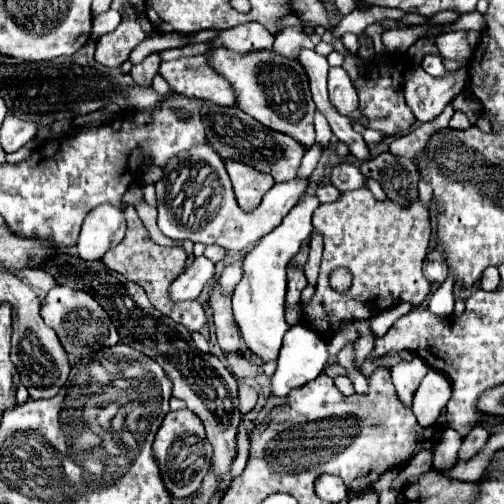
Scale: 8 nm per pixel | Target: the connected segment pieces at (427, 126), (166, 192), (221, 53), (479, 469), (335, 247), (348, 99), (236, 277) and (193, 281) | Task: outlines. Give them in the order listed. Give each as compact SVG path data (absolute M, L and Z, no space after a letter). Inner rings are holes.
M448 105L442 115L438 115L438 117L436 117L434 121L430 121L430 123L422 123L420 127L414 127L408 137L396 137L396 139L392 141L392 145L390 145L390 153L392 153L392 155L400 155L400 157L408 157L408 159L412 159L414 163L418 163L418 157L424 155L428 137L430 137L432 133L438 133L440 129L446 129L452 115L454 115L454 109Z
M208 143L194 145L192 149L180 153L180 157L172 157L172 161L168 161L162 171L162 179L154 183L160 231L170 239L188 239L192 243L202 245L220 245L232 251L244 251L260 237L276 229L284 215L296 205L300 195L310 185L306 179L276 183L264 195L260 209L246 213L236 205L236 197L224 161Z
M220 47L208 53L208 61L222 77L232 83L238 95L238 107L244 113L252 115L256 121L272 131L294 137L296 141L300 141L300 145L304 145L304 149L310 149L314 145L316 105L312 101L306 71L296 59L286 59L272 51L254 51L240 55Z
M488 441L488 443L484 445L484 449L478 451L478 455L474 455L474 457L468 459L468 461L458 461L452 469L446 469L446 471L442 471L442 473L444 473L444 477L448 477L448 479L476 481L476 479L482 477L484 469L488 467L488 463L492 461L492 457L494 457L496 451L498 451L498 449L496 449L496 443L494 443L494 441Z
M364 187L346 191L336 201L320 205L312 223L314 231L324 239L324 255L314 297L308 303L300 301L300 321L310 323L320 337L324 337L324 333L330 337L342 321L372 319L380 311L400 303L416 307L430 295L432 283L422 275L422 261L432 233L428 205L414 201L402 207L388 199L378 201L372 191ZM336 267L348 267L354 275L354 283L346 293L330 289L328 275Z
M332 67L328 73L328 95L342 115L352 115L358 109L358 93L342 67Z
M240 257L238 261L230 263L230 265L224 269L222 277L220 277L220 285L224 287L224 291L226 291L226 293L232 293L232 291L234 291L234 287L240 283L240 277L242 277L240 263L242 263L242 257Z
M198 257L188 271L184 271L172 285L170 285L170 297L172 301L190 301L198 299L204 285L214 275L214 263L206 257Z

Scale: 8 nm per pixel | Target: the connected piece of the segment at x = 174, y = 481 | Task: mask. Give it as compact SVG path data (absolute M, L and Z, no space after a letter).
M190 409L170 411L154 439L154 457L160 465L160 475L164 481L164 487L174 499L190 497L198 491L204 475L210 471L210 459L212 459L212 445L204 435L204 425Z

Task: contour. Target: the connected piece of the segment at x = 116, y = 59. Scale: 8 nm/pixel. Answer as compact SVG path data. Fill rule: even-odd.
M122 21L116 31L104 35L96 43L94 59L104 67L120 67L128 61L132 49L146 39L146 33L136 21Z

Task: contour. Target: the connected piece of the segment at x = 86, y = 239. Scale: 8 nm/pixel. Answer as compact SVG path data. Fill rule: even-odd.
M98 205L82 223L82 231L76 243L78 255L90 261L102 259L108 249L116 247L124 239L124 233L124 209L114 205Z

